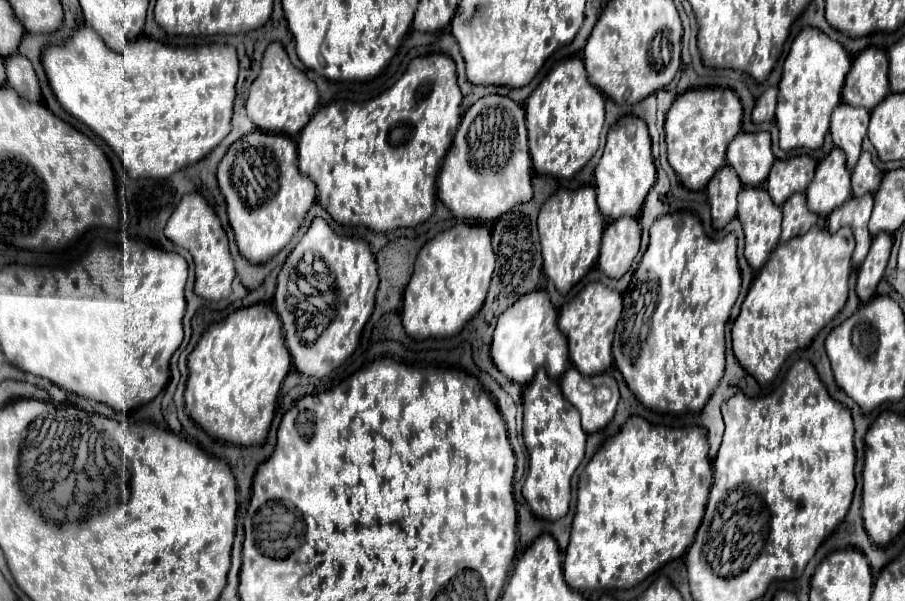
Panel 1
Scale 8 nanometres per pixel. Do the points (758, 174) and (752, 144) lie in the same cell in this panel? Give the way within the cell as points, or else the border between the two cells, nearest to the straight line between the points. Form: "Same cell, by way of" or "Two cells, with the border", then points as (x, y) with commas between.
Same cell, by way of (760, 174), (760, 157)

